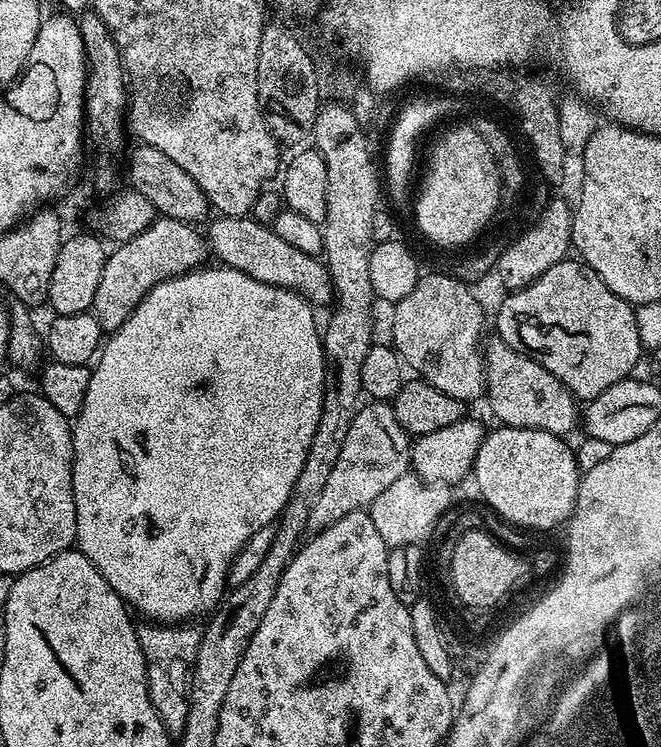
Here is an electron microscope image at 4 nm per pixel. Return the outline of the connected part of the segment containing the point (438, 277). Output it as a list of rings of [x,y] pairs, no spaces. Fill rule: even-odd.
[[[425,273],[414,290],[393,305],[392,312],[392,346],[413,373],[462,403],[483,397],[486,369],[481,346],[486,321],[463,279],[451,273]]]

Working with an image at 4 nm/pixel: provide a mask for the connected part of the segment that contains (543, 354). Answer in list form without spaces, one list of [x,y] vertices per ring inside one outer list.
[[[576,258],[550,266],[534,283],[512,292],[502,302],[494,324],[497,337],[544,366],[580,402],[598,398],[614,382],[629,379],[642,353],[636,308],[618,298]]]

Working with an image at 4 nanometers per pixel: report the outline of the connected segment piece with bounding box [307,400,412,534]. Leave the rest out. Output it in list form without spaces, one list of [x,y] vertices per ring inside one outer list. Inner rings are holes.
[[[383,400],[361,403],[350,422],[342,454],[338,454],[338,462],[334,462],[334,471],[318,502],[314,502],[314,510],[310,510],[307,531],[315,534],[326,526],[334,526],[334,522],[346,518],[346,514],[367,509],[382,490],[409,475],[411,463],[410,436],[399,424],[393,405]]]

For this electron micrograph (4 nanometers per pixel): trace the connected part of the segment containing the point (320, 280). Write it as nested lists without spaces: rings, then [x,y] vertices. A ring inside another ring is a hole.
[[[217,215],[215,219],[206,231],[206,239],[211,255],[217,256],[221,265],[244,272],[263,284],[291,288],[313,306],[333,303],[332,280],[328,277],[327,267],[317,257],[302,254],[302,250],[290,246],[290,242],[282,242],[271,226],[260,224],[248,216]]]

